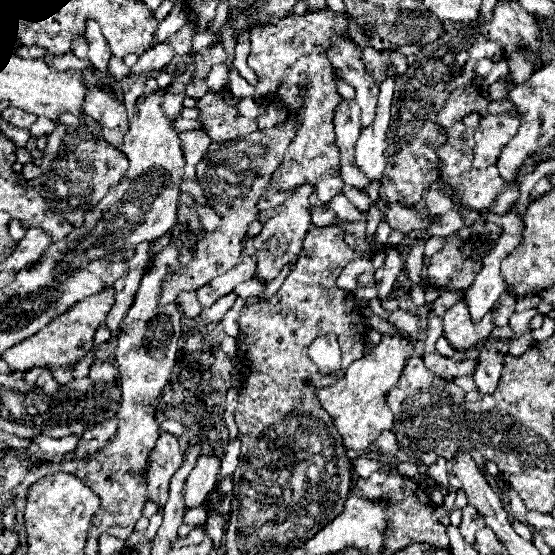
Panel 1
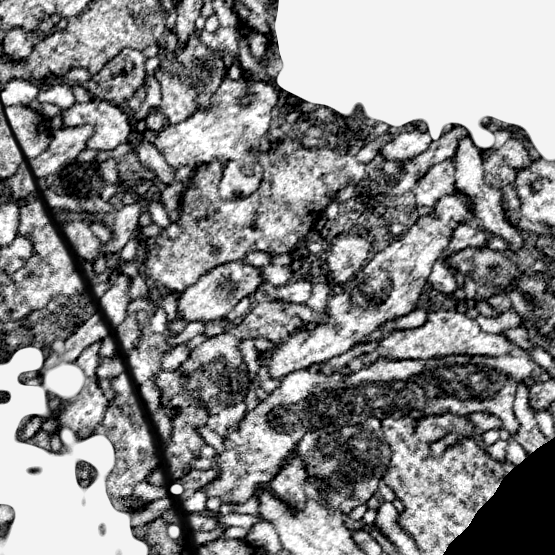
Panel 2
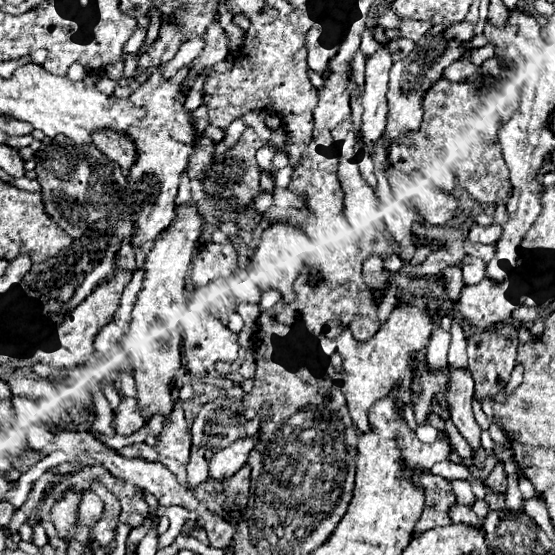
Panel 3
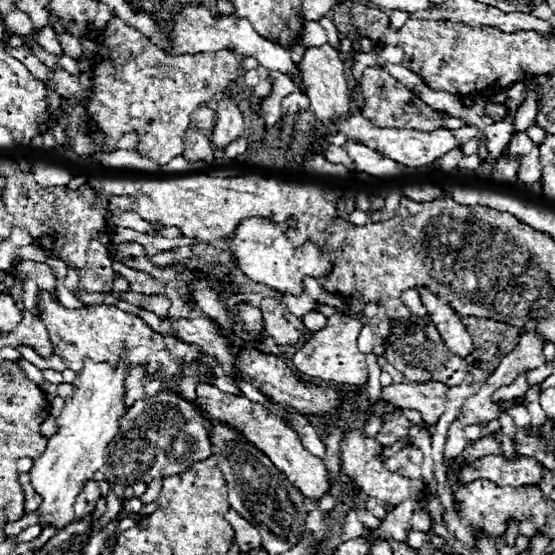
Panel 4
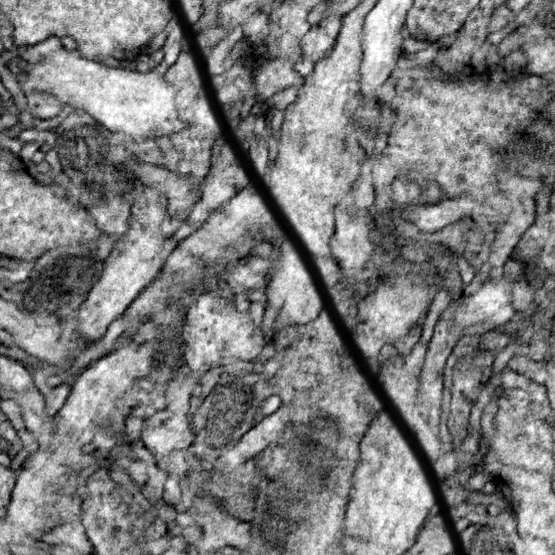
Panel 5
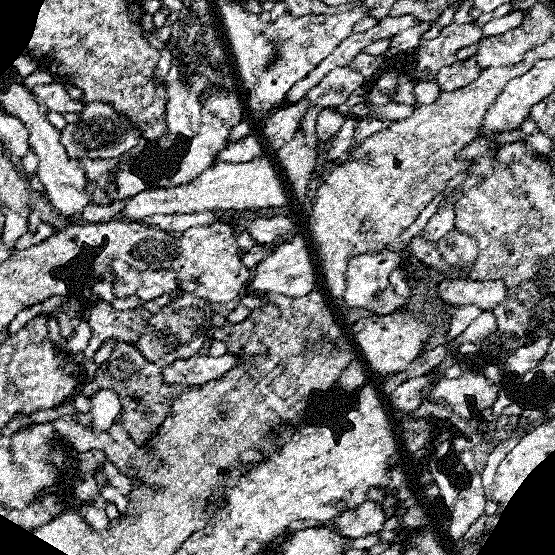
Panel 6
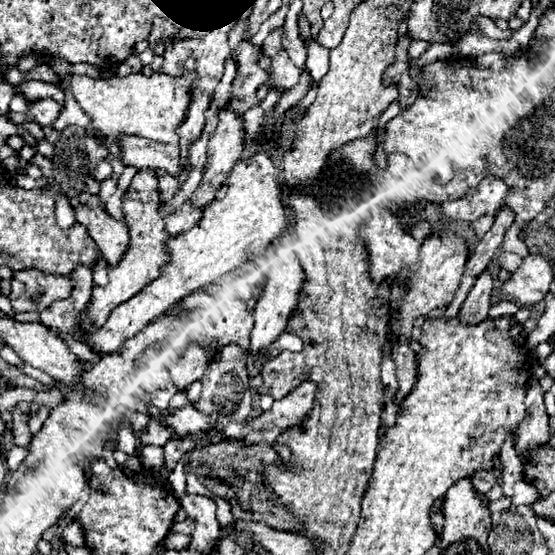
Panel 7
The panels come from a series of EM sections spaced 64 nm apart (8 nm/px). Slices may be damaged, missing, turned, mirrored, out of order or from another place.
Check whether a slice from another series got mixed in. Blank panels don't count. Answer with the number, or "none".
none

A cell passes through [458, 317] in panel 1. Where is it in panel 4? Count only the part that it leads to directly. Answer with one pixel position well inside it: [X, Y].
[322, 70]

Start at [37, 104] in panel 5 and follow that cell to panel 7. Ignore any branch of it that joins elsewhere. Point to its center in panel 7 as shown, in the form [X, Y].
[44, 112]

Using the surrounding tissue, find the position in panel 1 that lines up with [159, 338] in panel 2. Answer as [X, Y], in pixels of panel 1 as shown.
[303, 177]

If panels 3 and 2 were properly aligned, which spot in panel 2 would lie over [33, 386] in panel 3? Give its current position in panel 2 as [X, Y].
[500, 322]

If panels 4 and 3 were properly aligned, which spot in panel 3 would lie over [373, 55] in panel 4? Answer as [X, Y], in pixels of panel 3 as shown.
[532, 338]

